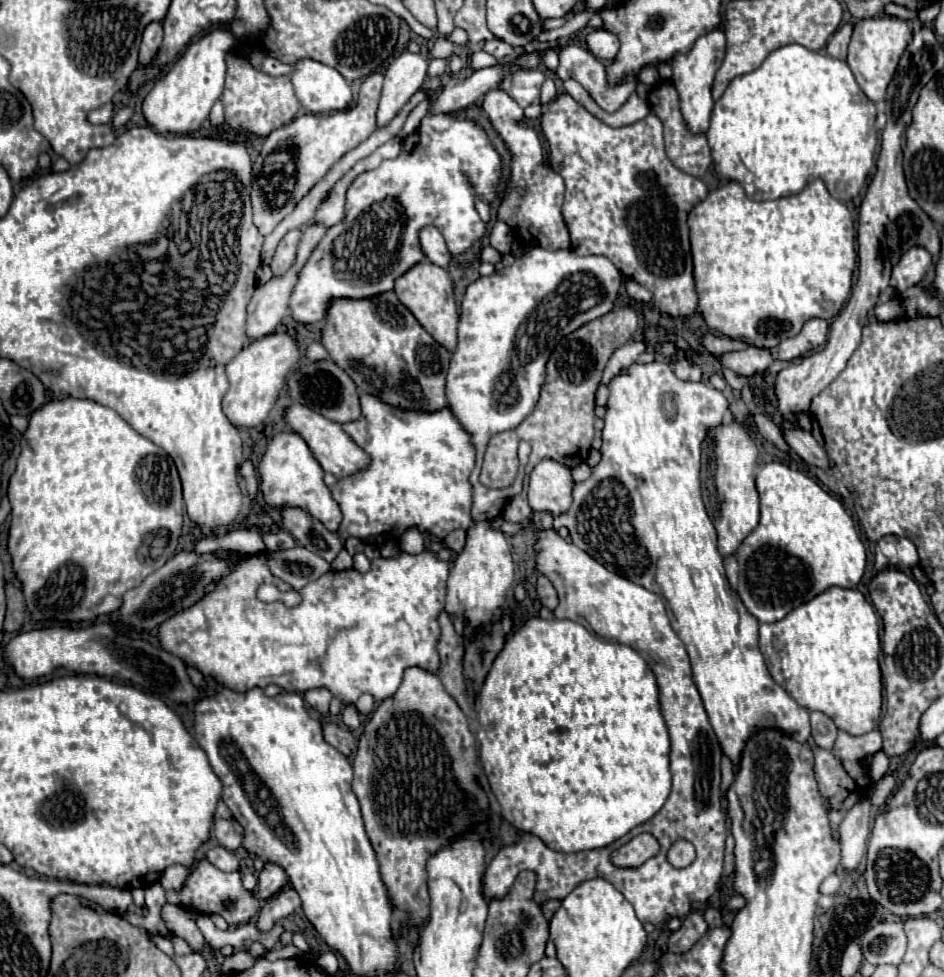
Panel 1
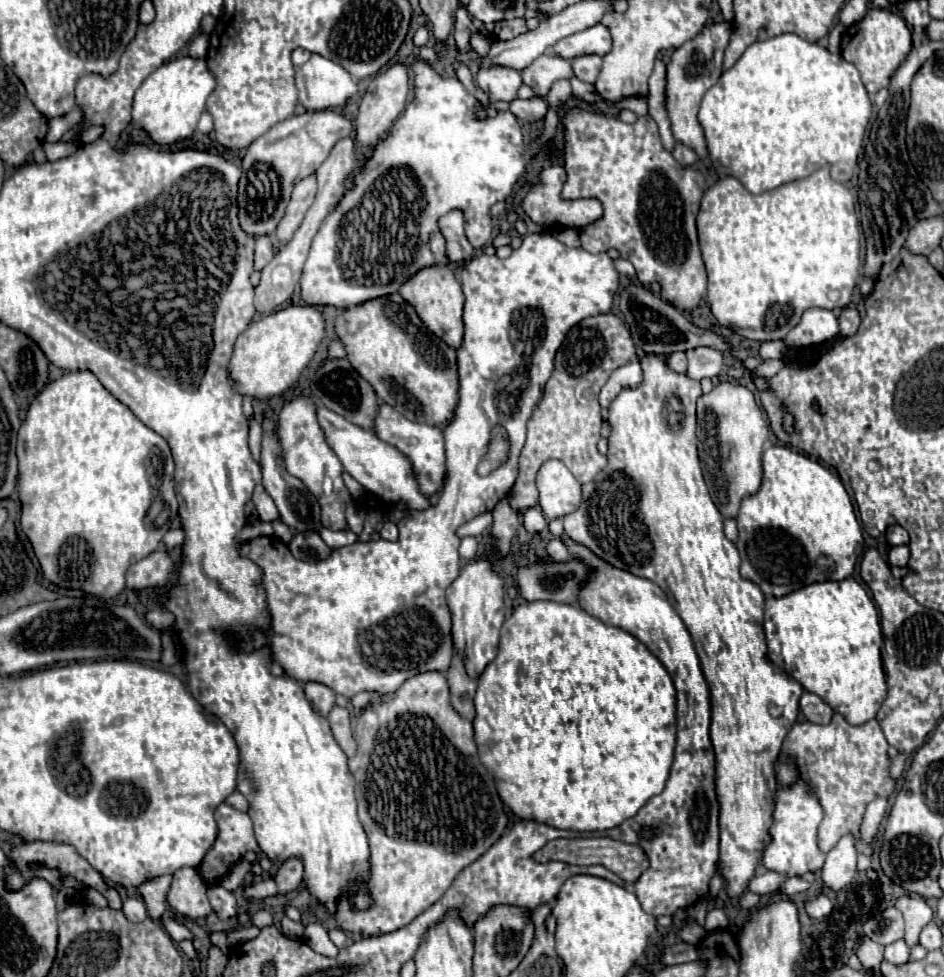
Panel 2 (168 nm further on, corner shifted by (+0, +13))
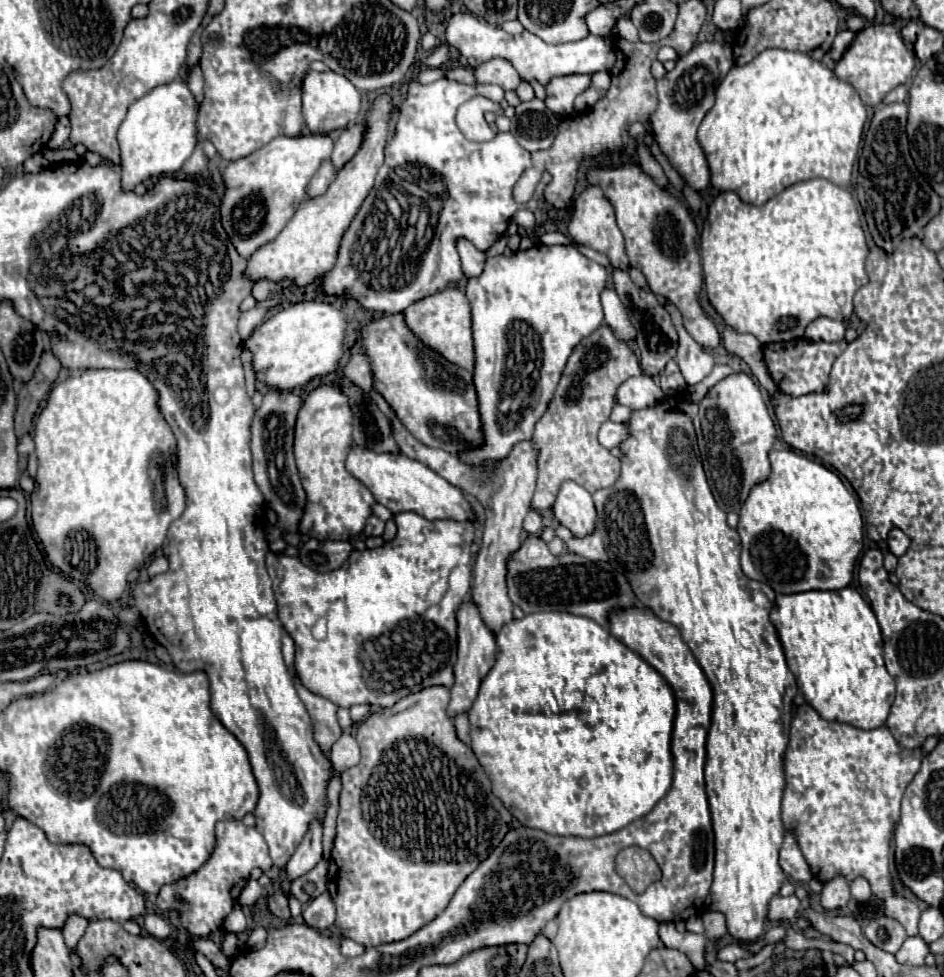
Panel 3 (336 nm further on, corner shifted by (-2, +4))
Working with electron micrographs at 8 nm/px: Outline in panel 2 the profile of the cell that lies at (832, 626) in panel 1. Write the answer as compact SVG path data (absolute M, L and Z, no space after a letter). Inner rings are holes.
M846 578L840 582L814 582L782 598L768 596L764 612L764 632L770 660L774 662L774 654L778 652L780 662L774 664L782 666L792 678L796 678L804 686L804 690L820 696L834 712L840 708L840 714L850 724L864 724L876 716L888 692L880 658L882 630L874 602L854 578Z

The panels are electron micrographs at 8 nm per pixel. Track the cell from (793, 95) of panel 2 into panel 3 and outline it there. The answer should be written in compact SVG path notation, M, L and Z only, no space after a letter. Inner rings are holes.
M766 49L750 63L732 67L722 79L716 89L714 107L700 123L698 141L708 159L714 189L736 191L744 203L764 205L786 187L814 177L824 177L840 187L850 185L866 117L866 107L856 89L840 81L824 63L800 51Z

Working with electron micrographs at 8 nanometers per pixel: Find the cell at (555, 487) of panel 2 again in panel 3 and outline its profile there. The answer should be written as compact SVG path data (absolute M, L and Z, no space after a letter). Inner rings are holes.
M564 481L550 507L550 519L556 525L568 527L576 537L588 535L596 523L596 509L590 493L574 481Z

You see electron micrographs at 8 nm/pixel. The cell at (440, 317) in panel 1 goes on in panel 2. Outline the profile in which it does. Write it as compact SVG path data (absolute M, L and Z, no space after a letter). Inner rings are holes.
M432 266L424 268L424 272L418 272L400 288L400 296L416 310L420 320L426 324L430 332L434 332L440 340L444 340L448 346L458 350L462 346L464 336L464 322L462 322L462 306L464 306L464 294L460 282L456 282L454 272L448 266Z

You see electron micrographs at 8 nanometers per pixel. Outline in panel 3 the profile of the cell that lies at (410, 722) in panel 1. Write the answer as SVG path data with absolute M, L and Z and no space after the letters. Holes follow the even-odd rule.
M426 687L418 693L410 695L410 705L404 711L398 711L394 715L382 715L374 713L370 715L356 733L356 741L362 751L362 759L356 767L350 767L342 773L342 791L340 791L340 813L338 813L338 825L336 825L336 839L334 849L330 857L330 879L328 879L328 891L332 895L332 901L336 905L336 929L342 937L348 937L364 947L374 947L380 943L392 943L402 941L416 933L420 927L430 923L436 915L440 915L448 901L452 899L454 891L460 887L460 883L490 855L490 847L498 847L504 835L508 833L512 825L510 811L502 805L498 797L494 797L490 789L490 779L486 777L484 769L480 767L474 751L464 745L456 737L456 729L452 719L448 717L448 701L450 691L446 687Z

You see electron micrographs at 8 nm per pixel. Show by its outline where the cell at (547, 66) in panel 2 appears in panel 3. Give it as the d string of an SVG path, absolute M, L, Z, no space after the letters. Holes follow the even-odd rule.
M566 75L566 77L554 77L550 85L546 85L546 107L554 113L560 113L562 117L568 117L574 109L574 97L582 93L590 85L590 77L586 75Z

